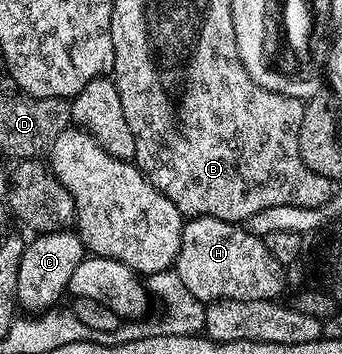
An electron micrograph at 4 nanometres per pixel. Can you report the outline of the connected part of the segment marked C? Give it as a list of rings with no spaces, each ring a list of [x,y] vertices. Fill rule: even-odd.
[[[74,230],[44,231],[36,234],[32,243],[28,242],[23,248],[21,265],[17,269],[18,306],[24,307],[24,312],[38,313],[50,311],[56,306],[59,298],[67,295],[69,277],[73,277],[77,265],[85,257],[85,248]]]

